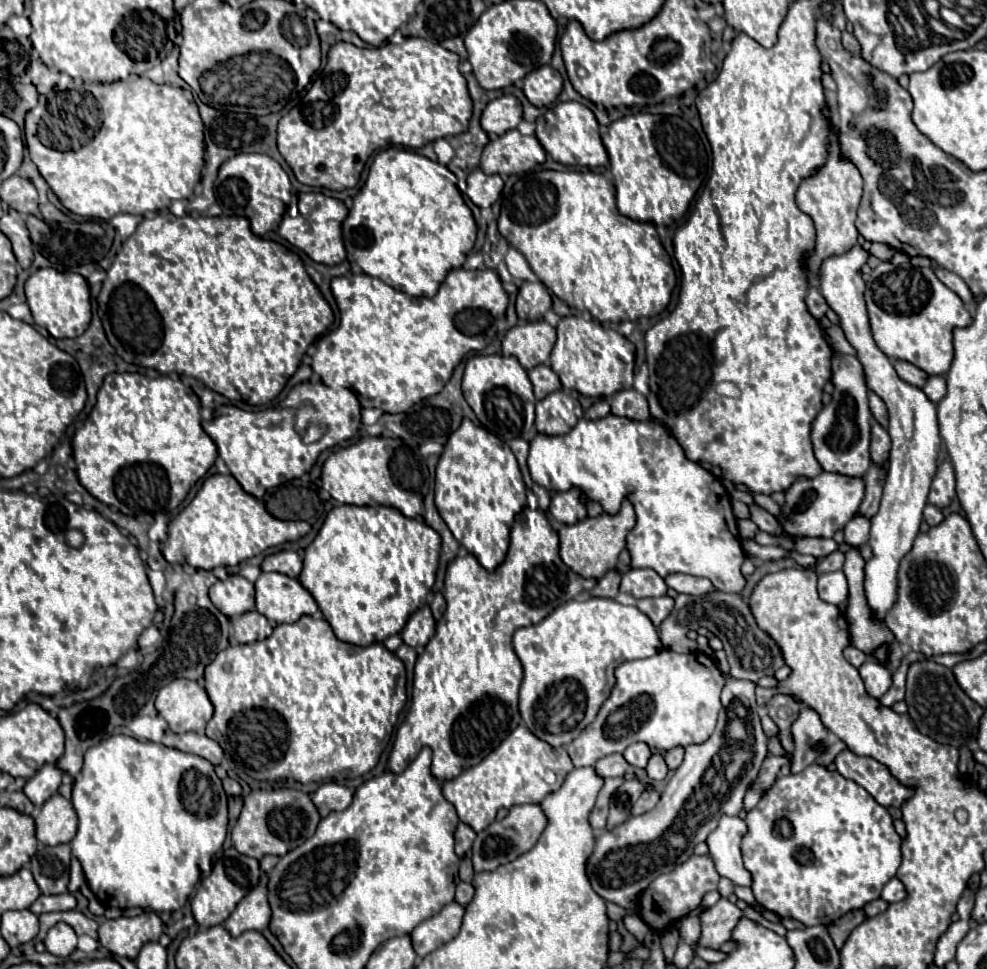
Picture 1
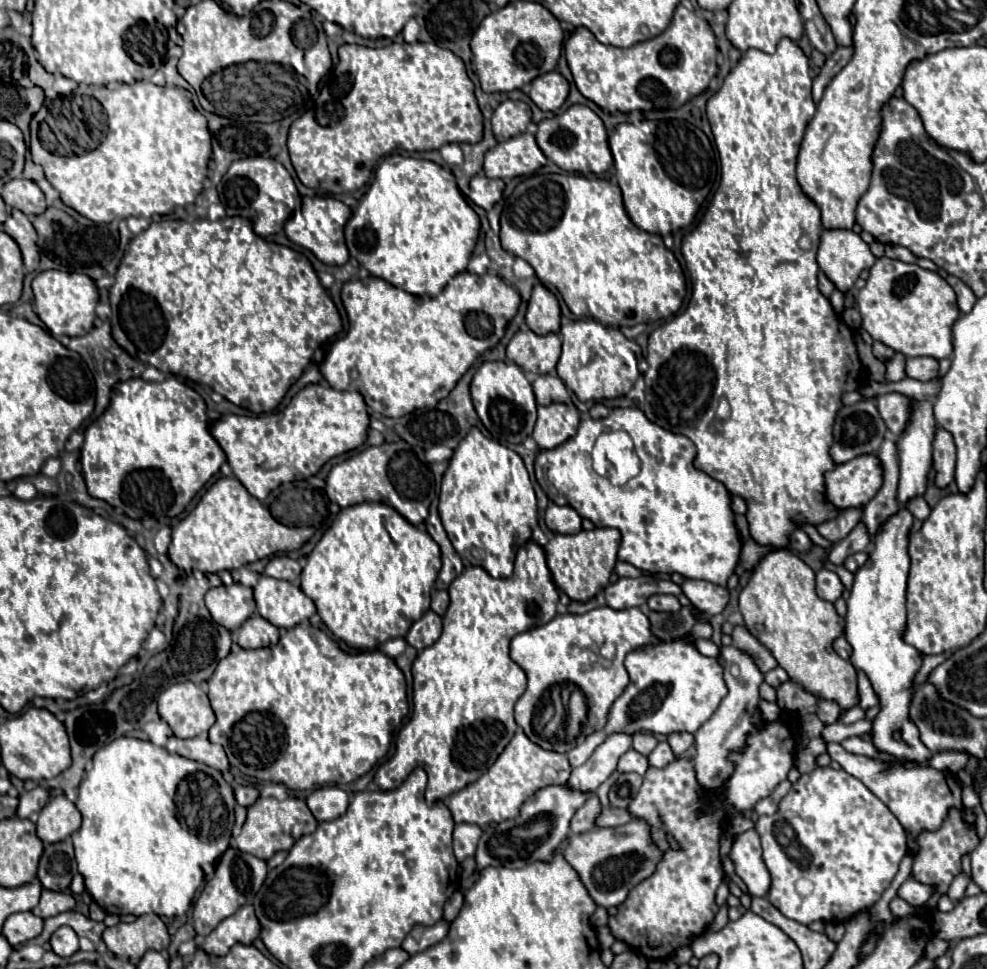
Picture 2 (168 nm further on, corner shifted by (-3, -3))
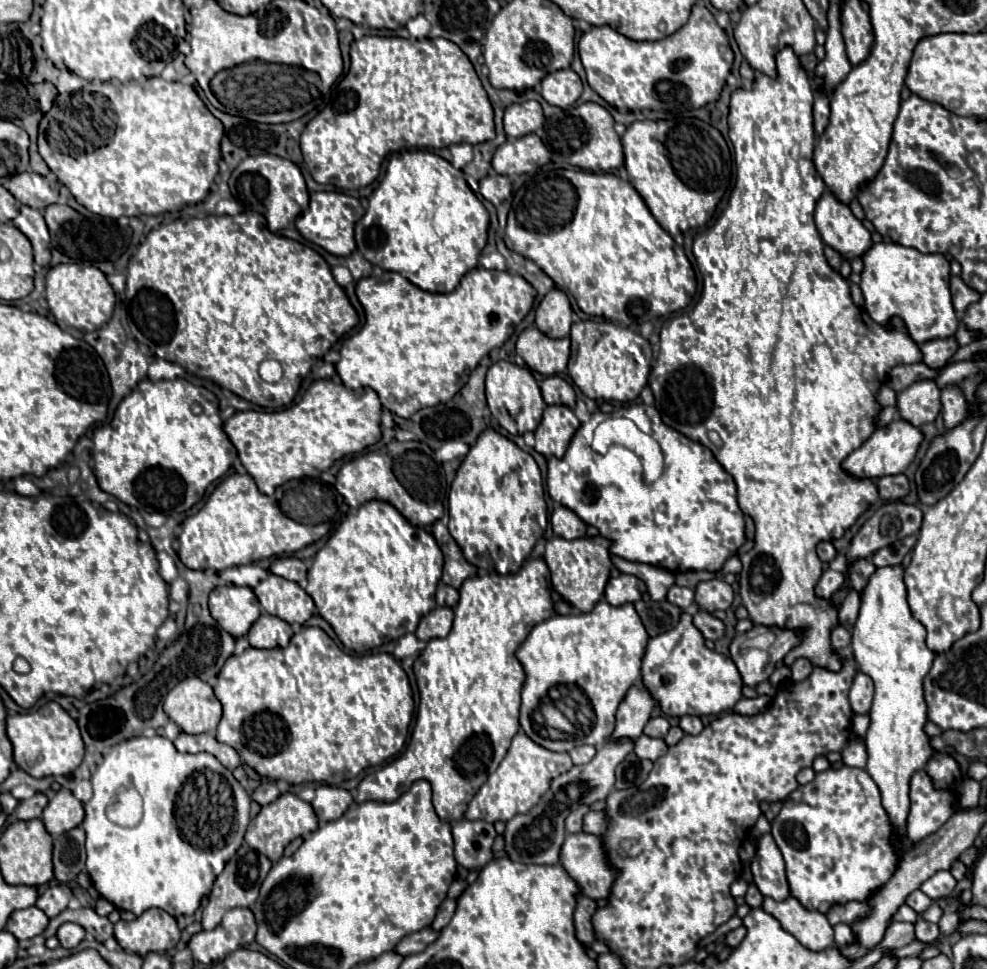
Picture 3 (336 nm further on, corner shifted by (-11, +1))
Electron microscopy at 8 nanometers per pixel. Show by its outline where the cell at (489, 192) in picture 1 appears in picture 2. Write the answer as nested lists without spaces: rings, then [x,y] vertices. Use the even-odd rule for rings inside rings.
[[[481,170],[469,183],[471,187],[471,193],[469,193],[469,199],[483,207],[485,211],[489,211],[495,203],[497,203],[503,194],[505,189],[505,183],[501,179],[490,179],[487,177],[483,170]]]

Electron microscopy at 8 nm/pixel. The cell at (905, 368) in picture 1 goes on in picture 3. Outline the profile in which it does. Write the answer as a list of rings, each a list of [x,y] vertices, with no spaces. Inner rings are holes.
[[[955,337],[951,339],[935,339],[935,341],[927,341],[921,345],[921,353],[923,353],[923,363],[927,363],[927,367],[935,367],[935,369],[943,369],[949,359],[955,355],[955,351],[959,349]]]

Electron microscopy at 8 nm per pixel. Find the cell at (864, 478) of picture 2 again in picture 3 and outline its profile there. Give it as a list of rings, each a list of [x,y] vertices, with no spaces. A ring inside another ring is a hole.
[[[903,419],[893,421],[891,425],[887,425],[883,429],[875,429],[873,435],[843,461],[843,471],[847,471],[849,475],[853,475],[857,479],[879,479],[883,475],[899,475],[913,461],[921,439],[923,439],[923,435],[917,427],[909,425]]]

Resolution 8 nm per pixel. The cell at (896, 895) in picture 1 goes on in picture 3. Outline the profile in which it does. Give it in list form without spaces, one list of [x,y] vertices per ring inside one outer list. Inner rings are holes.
[[[937,871],[931,879],[927,879],[921,885],[921,891],[931,899],[941,899],[941,897],[947,897],[955,889],[955,885],[957,881],[949,871]]]

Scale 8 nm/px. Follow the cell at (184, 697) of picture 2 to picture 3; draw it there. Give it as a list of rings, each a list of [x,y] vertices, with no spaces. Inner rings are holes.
[[[189,677],[177,683],[169,691],[163,709],[171,721],[191,735],[213,735],[221,721],[221,703],[215,697],[211,685],[199,677]]]

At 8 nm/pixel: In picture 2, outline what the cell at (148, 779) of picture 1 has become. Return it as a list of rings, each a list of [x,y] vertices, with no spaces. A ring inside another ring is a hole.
[[[121,737],[98,749],[75,801],[75,807],[83,815],[83,825],[71,835],[77,867],[87,891],[103,911],[115,915],[185,915],[204,877],[215,872],[218,859],[229,847],[235,803],[233,789],[221,771],[167,753],[165,747],[157,747],[151,741]]]

